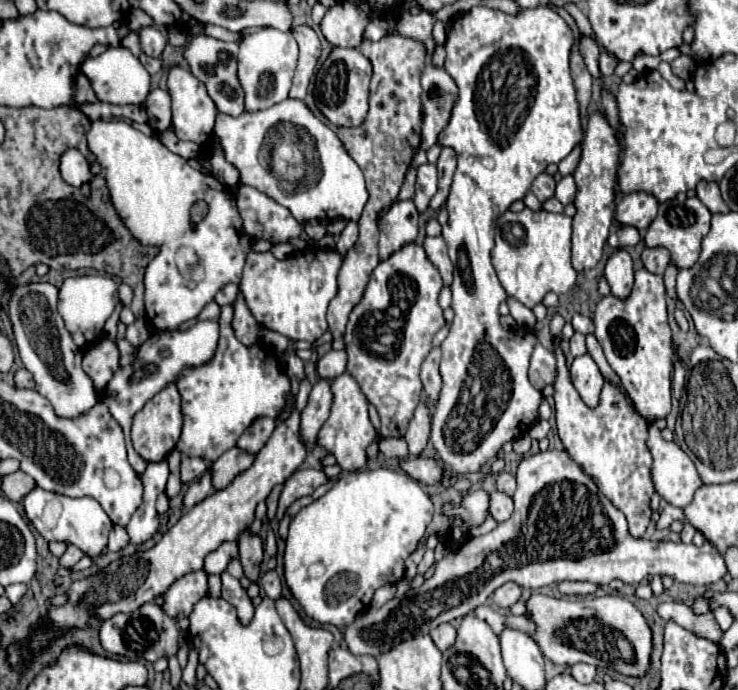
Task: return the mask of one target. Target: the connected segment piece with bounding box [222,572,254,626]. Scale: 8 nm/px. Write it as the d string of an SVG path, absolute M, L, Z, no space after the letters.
M222 572L222 598L238 610L240 624L246 626L252 620L254 604L250 600L250 596L246 594L246 588L240 584L240 580L236 580L228 572Z

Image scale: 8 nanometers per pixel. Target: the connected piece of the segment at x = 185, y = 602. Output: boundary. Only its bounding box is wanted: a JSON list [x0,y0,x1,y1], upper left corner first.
[162,570,208,618]

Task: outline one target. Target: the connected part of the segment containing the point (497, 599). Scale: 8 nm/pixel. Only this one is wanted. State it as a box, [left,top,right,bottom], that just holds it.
[492,582,522,608]

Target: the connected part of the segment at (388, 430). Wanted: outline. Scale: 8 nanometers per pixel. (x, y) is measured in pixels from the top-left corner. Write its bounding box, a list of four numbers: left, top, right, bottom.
[344,244,446,438]

